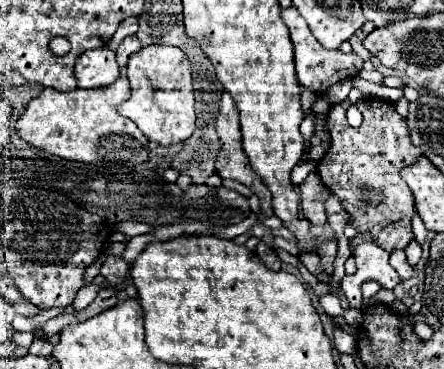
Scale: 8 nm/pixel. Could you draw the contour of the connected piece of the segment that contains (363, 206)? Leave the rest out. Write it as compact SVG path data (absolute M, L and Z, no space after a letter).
M381 99L359 101L357 109L363 115L363 123L357 129L353 129L345 117L349 101L331 105L327 115L331 147L317 163L317 173L329 191L341 199L345 211L349 213L351 225L357 229L357 235L371 235L381 249L391 253L395 249L405 249L413 241L411 219L415 205L411 189L399 177L399 171L407 165L413 165L421 153L411 145L407 137L407 125L401 115L391 103L387 103L389 101Z

